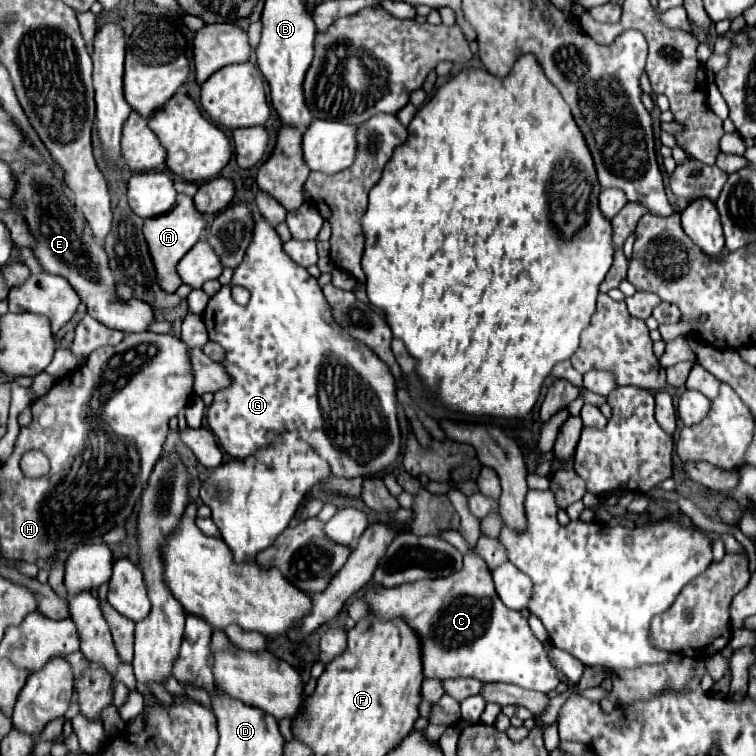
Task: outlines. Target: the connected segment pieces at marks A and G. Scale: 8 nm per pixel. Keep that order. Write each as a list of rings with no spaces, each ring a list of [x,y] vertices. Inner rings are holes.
[[[178,195],[176,205],[168,213],[154,217],[154,219],[144,219],[144,237],[146,237],[150,257],[152,257],[152,263],[156,269],[156,281],[166,293],[174,293],[182,285],[182,281],[176,273],[176,263],[194,247],[194,243],[200,239],[202,231],[204,231],[202,213],[198,213],[194,209],[194,201],[188,195]]]
[[[254,213],[254,233],[242,263],[234,269],[232,283],[246,287],[250,301],[238,305],[230,295],[230,287],[222,287],[210,297],[202,313],[210,339],[226,349],[222,365],[232,377],[232,385],[214,395],[214,403],[206,413],[220,447],[232,457],[244,459],[266,445],[268,431],[286,429],[312,445],[330,463],[336,477],[360,477],[394,463],[400,451],[400,429],[396,419],[396,381],[390,369],[386,369],[376,353],[334,321],[332,307],[318,281],[304,267],[290,261],[278,233],[260,213]]]

